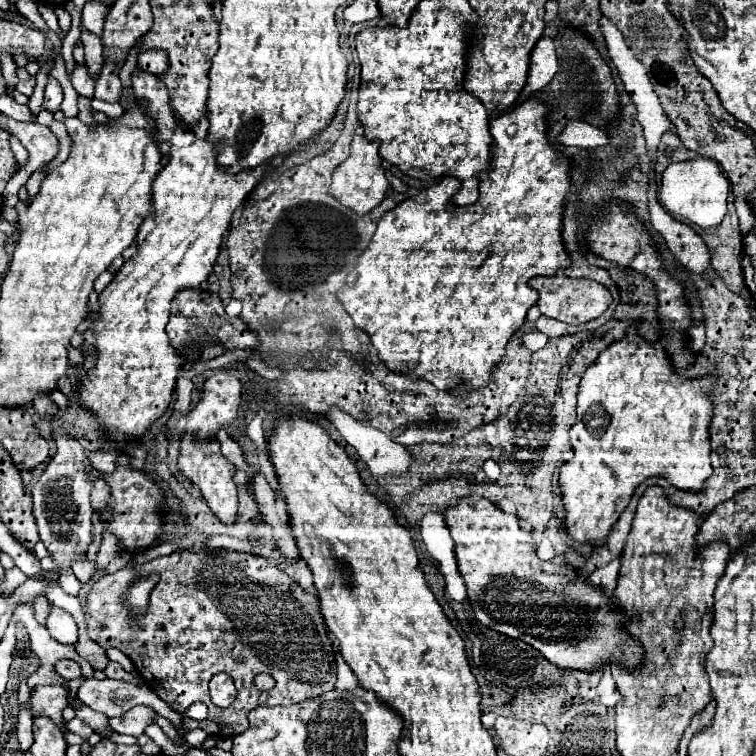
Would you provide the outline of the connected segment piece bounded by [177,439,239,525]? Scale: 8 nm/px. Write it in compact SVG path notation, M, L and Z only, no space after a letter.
M181 439L181 453L179 453L179 463L177 469L183 473L183 477L201 491L201 497L209 505L209 509L215 513L215 517L225 523L233 525L237 523L237 509L239 509L239 499L237 499L237 485L233 481L235 467L229 463L219 449L217 439L213 443L205 443L205 447L193 447L189 439Z

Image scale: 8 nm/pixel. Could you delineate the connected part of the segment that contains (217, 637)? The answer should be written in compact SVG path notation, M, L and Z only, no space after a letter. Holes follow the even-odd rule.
M175 551L167 557L153 559L149 563L119 569L111 575L103 575L87 595L87 625L89 637L97 641L103 649L117 647L133 663L139 675L171 709L183 715L183 727L195 729L197 721L189 719L185 713L191 703L203 701L209 707L209 721L219 725L219 737L237 737L247 729L247 713L259 705L295 705L311 697L319 697L335 689L337 681L337 661L331 635L327 633L325 619L321 615L321 603L317 595L305 593L299 583L295 583L287 573L273 567L265 557L237 553L237 551ZM159 575L155 583L147 611L135 615L129 605L123 603L123 595L129 591L131 581L137 577ZM225 671L233 677L239 691L239 701L233 701L227 709L219 709L209 699L209 679ZM257 673L269 673L277 685L271 693L259 693L253 687L253 677Z

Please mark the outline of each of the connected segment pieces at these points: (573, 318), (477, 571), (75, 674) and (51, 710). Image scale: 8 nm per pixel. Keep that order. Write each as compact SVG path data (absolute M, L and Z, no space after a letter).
M551 275L551 277L533 277L529 279L529 285L539 291L539 301L537 301L539 311L545 317L563 321L567 325L581 325L591 319L597 319L611 303L609 289L591 279L571 279L565 275Z
M459 499L457 507L449 507L445 511L445 523L455 541L457 567L467 583L467 597L471 601L477 621L481 621L485 627L505 633L509 637L523 639L561 669L593 673L605 665L617 665L625 671L631 671L643 663L643 645L637 639L631 639L631 635L627 633L627 615L619 607L617 599L609 597L603 589L591 585L585 577L579 577L575 567L541 561L535 553L533 531L521 529L517 515L501 511L489 499L479 499L475 503Z
M61 659L55 663L55 669L67 679L67 681L73 681L73 679L81 679L81 667L71 661L71 659Z
M35 685L29 695L33 717L49 717L57 727L65 725L61 711L67 707L67 689L61 685Z

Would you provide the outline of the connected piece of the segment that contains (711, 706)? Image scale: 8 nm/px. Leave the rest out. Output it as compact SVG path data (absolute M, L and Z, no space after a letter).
M714 699L708 703L708 705L696 715L693 716L689 725L693 725L693 729L695 729L695 733L699 731L702 727L709 725L711 719L713 718L715 712L716 703Z

